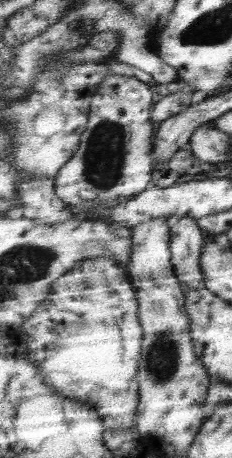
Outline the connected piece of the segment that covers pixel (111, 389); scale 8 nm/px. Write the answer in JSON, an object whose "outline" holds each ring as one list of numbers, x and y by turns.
{"outline":[[91,257,81,261,55,283,52,294,20,330,19,335,27,344,31,340,29,358,42,368,47,384,65,397,93,405,99,411,107,431,138,428,144,325,140,319,138,291,132,285,129,272,117,259]]}

